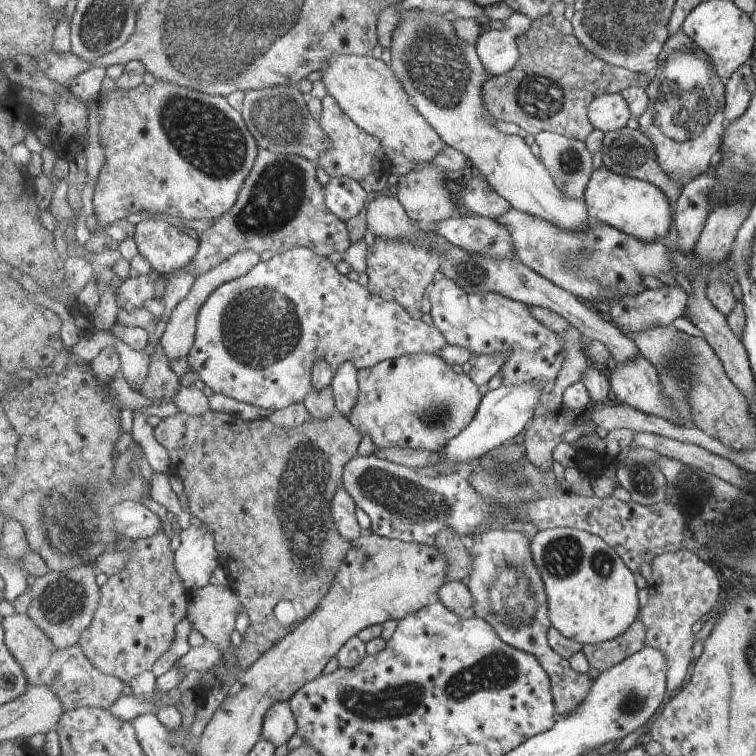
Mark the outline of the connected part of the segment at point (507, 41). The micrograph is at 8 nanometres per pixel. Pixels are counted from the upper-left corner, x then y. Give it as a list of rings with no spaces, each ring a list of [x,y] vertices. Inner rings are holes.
[[[513,11],[502,21],[503,29],[491,29],[477,39],[477,52],[489,76],[505,74],[517,66],[516,39],[531,28],[532,22],[530,16]]]

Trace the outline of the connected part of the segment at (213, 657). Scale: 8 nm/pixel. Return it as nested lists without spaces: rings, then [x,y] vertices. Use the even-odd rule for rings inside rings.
[[[206,641],[202,647],[194,647],[189,652],[179,658],[174,668],[178,669],[181,679],[189,672],[210,671],[222,659],[219,647],[211,641]]]

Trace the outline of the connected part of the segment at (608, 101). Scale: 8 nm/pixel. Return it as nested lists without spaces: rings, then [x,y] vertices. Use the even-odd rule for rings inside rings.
[[[621,92],[599,95],[592,102],[588,114],[594,128],[604,134],[625,128],[631,116],[630,106]]]

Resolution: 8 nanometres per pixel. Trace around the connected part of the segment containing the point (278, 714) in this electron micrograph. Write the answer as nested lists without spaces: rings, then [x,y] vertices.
[[[290,701],[274,704],[264,718],[261,738],[272,742],[276,747],[288,744],[298,732],[296,716]]]

